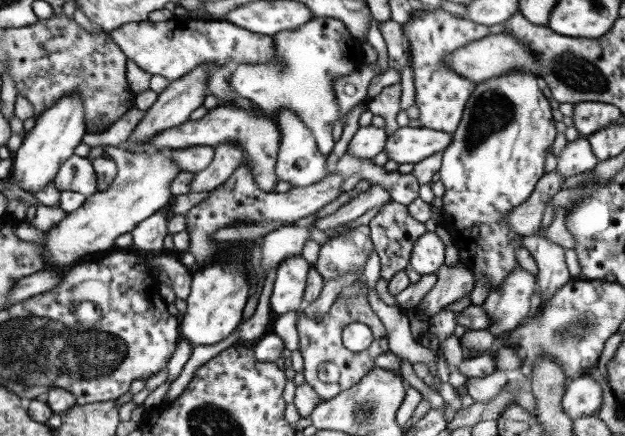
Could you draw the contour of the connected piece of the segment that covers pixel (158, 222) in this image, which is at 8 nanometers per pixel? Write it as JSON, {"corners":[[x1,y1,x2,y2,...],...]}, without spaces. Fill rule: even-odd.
{"corners":[[168,209,157,211,133,231,133,252,145,254,148,251,158,251,165,246,165,239,170,234,169,220,172,218]]}

